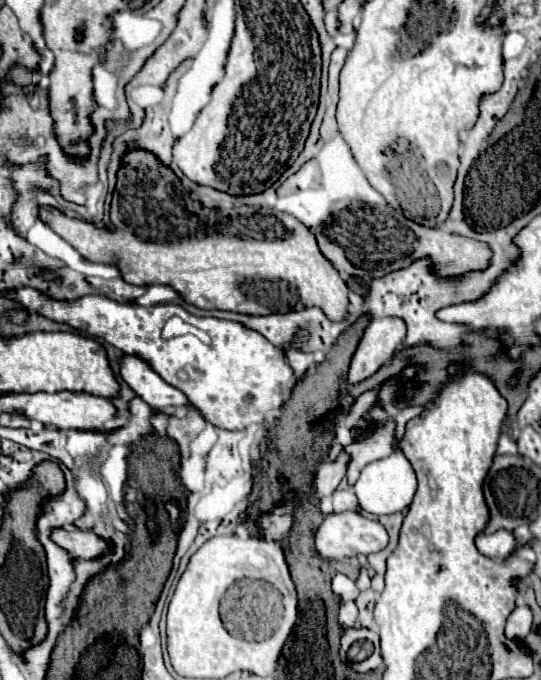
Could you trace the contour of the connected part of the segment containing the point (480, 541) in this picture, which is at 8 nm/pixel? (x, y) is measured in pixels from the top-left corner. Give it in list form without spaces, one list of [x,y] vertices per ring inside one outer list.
[[[501,529],[501,531],[495,531],[491,535],[479,533],[475,537],[475,547],[481,555],[485,555],[489,559],[507,559],[515,553],[517,541],[515,541],[513,533]]]

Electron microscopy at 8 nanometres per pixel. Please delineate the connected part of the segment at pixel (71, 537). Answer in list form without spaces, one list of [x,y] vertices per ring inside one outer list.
[[[59,529],[53,533],[53,541],[59,543],[61,547],[65,547],[75,559],[99,559],[111,549],[111,543],[107,543],[99,535],[87,533],[87,531],[75,533],[75,531]]]

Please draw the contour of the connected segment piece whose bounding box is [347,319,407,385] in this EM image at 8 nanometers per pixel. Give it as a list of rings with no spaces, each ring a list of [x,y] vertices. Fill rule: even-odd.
[[[373,319],[357,345],[357,351],[349,365],[347,381],[351,385],[361,383],[375,375],[379,367],[391,361],[397,345],[405,339],[407,327],[401,319]]]

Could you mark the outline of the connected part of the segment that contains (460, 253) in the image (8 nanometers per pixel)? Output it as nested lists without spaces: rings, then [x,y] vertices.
[[[387,203],[363,205],[359,209],[343,211],[339,213],[339,217],[331,217],[331,221],[325,221],[323,225],[315,227],[313,235],[317,237],[321,253],[331,261],[333,267],[337,267],[345,281],[351,277],[371,281],[373,277],[383,277],[381,273],[401,269],[403,265],[411,265],[411,261],[417,259],[429,259],[431,269],[439,277],[459,279],[471,271],[487,269],[493,257],[493,251],[487,243],[451,233],[443,227],[423,227],[407,219],[401,211],[393,209]]]

